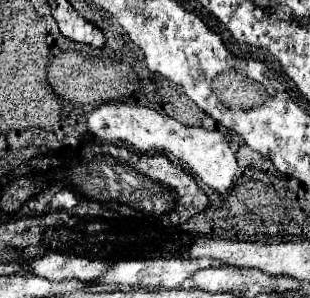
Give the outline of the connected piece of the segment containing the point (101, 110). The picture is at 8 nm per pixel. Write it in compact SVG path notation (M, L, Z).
M103 103L103 105L95 107L95 109L91 109L91 113L89 113L89 133L102 142L120 146L127 143L129 147L133 147L139 153L165 155L171 161L179 163L181 169L189 171L189 175L195 177L197 181L201 181L203 185L209 185L213 189L217 189L217 193L229 193L233 189L233 179L235 179L235 173L237 173L237 161L235 161L235 155L233 155L225 135L221 131L217 131L217 129L209 131L209 129L203 129L203 127L187 127L181 121L177 121L177 119L165 115L165 113L159 113L159 111L151 109L151 107L145 107L145 105Z

